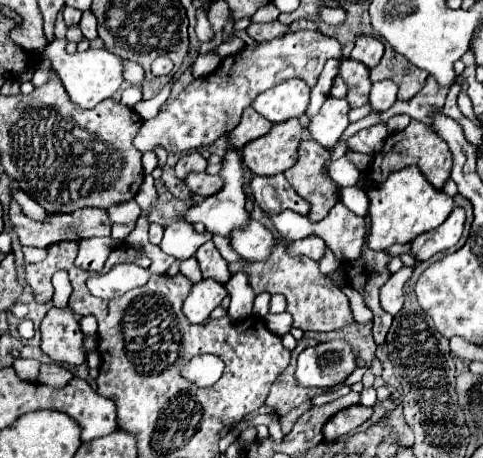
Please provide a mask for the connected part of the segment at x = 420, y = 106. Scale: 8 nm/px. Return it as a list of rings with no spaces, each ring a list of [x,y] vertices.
[[[428,75],[424,89],[416,97],[412,97],[410,101],[396,101],[394,107],[390,111],[384,111],[382,115],[386,115],[386,121],[388,121],[396,113],[406,113],[416,121],[432,125],[434,113],[440,113],[442,107],[444,107],[446,93],[448,93],[448,89],[440,87],[436,83],[436,79],[432,75]]]

